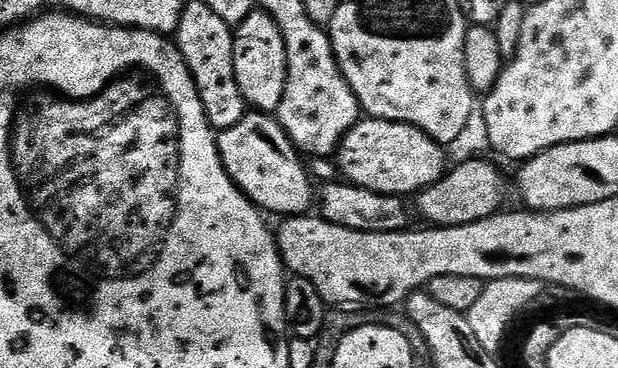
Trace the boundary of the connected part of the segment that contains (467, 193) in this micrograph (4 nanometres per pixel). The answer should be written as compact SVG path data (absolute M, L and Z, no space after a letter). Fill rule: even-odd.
M469 158L457 167L441 175L435 184L416 195L417 210L426 218L426 223L438 226L462 226L483 220L498 213L505 202L505 178L493 162L481 158Z

